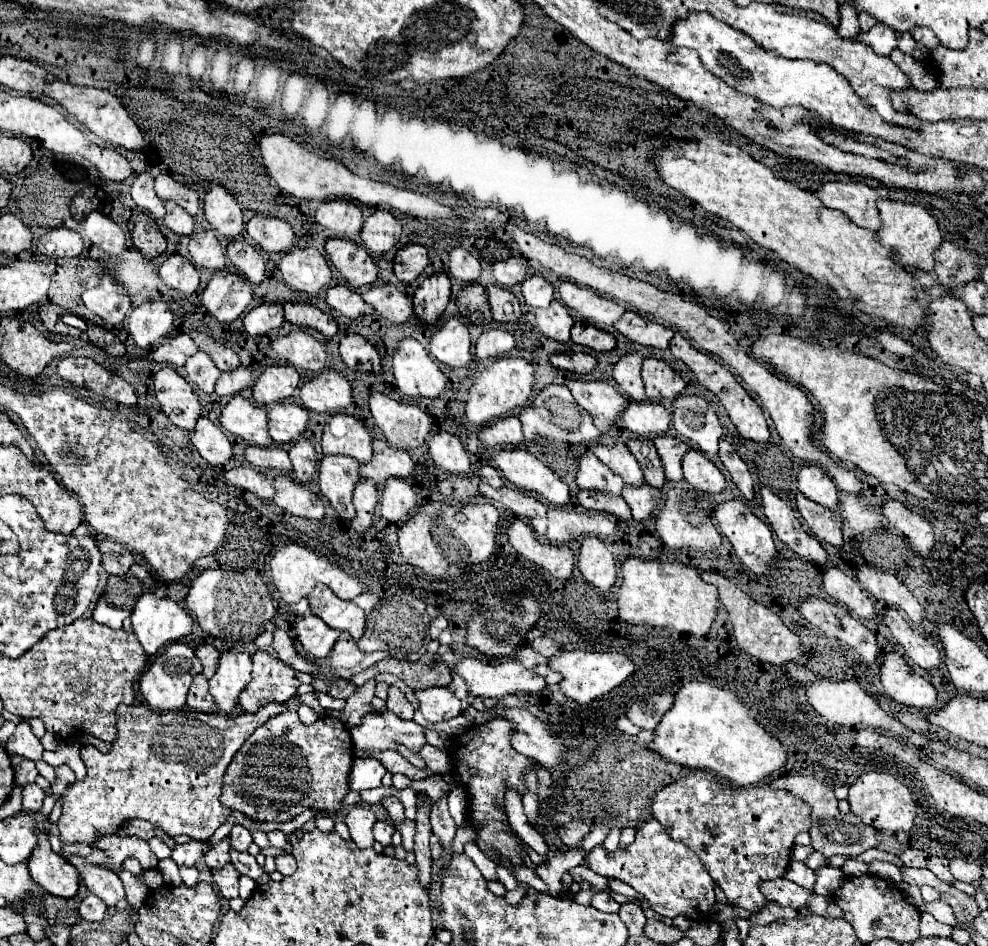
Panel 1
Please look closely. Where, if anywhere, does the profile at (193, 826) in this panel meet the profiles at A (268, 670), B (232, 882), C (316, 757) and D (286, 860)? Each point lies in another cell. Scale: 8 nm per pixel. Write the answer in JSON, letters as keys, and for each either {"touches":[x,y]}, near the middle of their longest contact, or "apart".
{"A":{"touches":[266,704]},"B":"apart","C":{"touches":[237,751]},"D":"apart"}

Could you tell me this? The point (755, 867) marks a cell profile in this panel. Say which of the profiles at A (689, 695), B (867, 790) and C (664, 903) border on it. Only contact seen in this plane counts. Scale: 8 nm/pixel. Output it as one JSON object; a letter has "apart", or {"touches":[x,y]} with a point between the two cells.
{"A":{"touches":[723,781]},"B":"apart","C":{"touches":[688,847]}}

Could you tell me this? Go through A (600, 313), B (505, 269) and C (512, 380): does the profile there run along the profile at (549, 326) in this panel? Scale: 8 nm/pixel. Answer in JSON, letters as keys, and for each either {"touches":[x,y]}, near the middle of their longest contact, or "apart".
{"A":{"touches":[566,307]},"B":"apart","C":"apart"}

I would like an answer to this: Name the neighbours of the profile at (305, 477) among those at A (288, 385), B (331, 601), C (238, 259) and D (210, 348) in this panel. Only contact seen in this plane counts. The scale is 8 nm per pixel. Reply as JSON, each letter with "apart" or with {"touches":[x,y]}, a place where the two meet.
{"A":"apart","B":"apart","C":"apart","D":"apart"}

